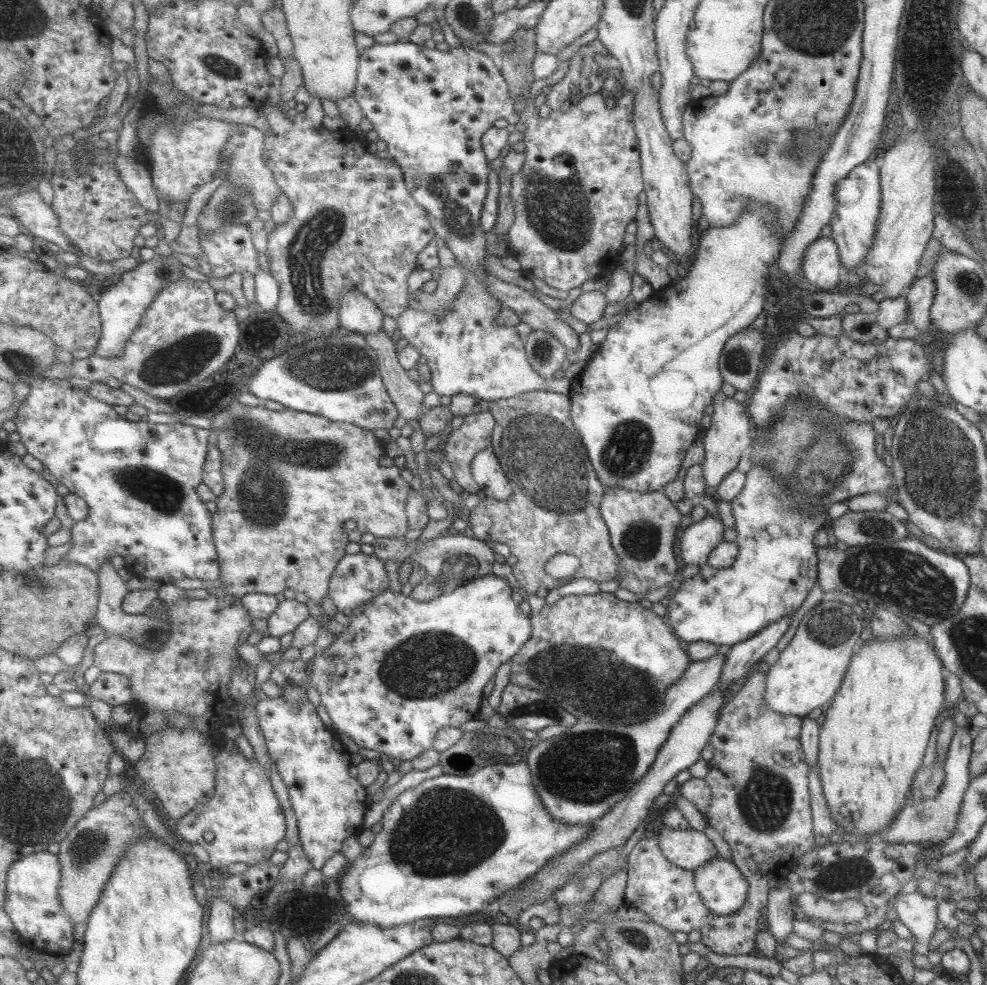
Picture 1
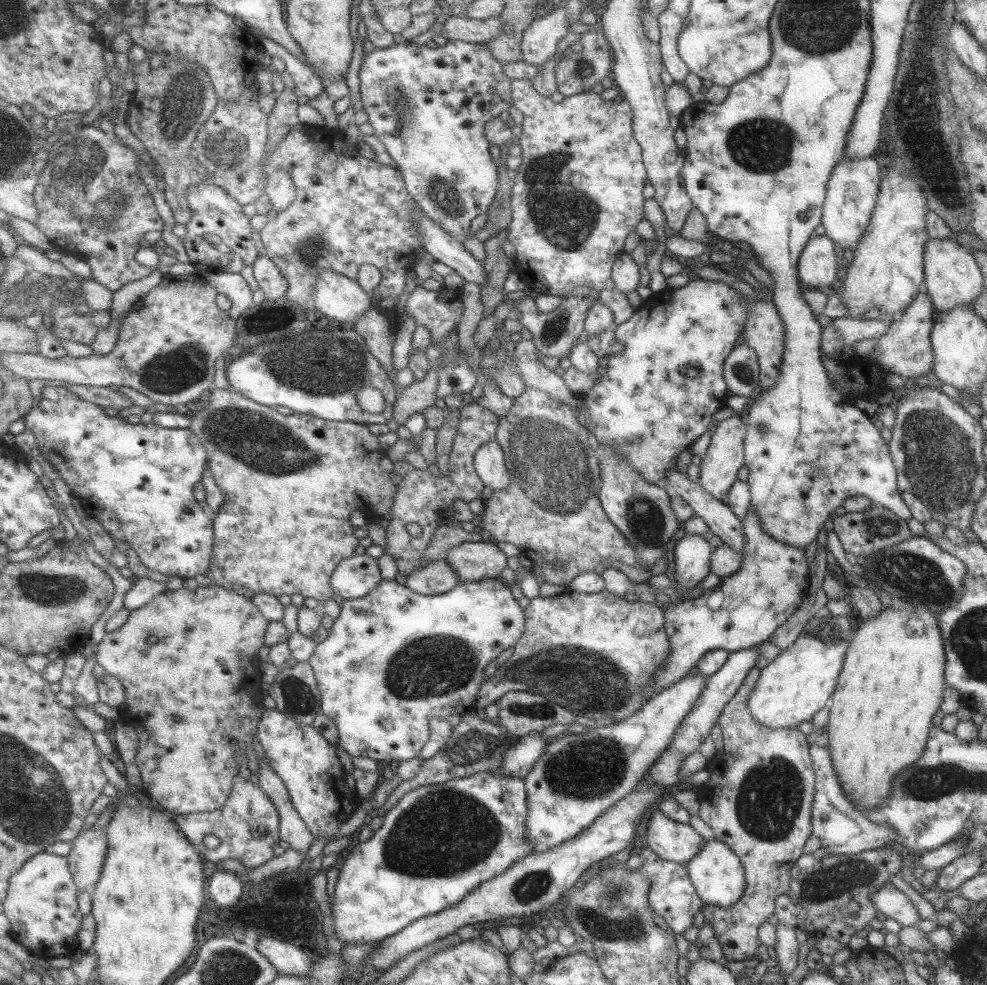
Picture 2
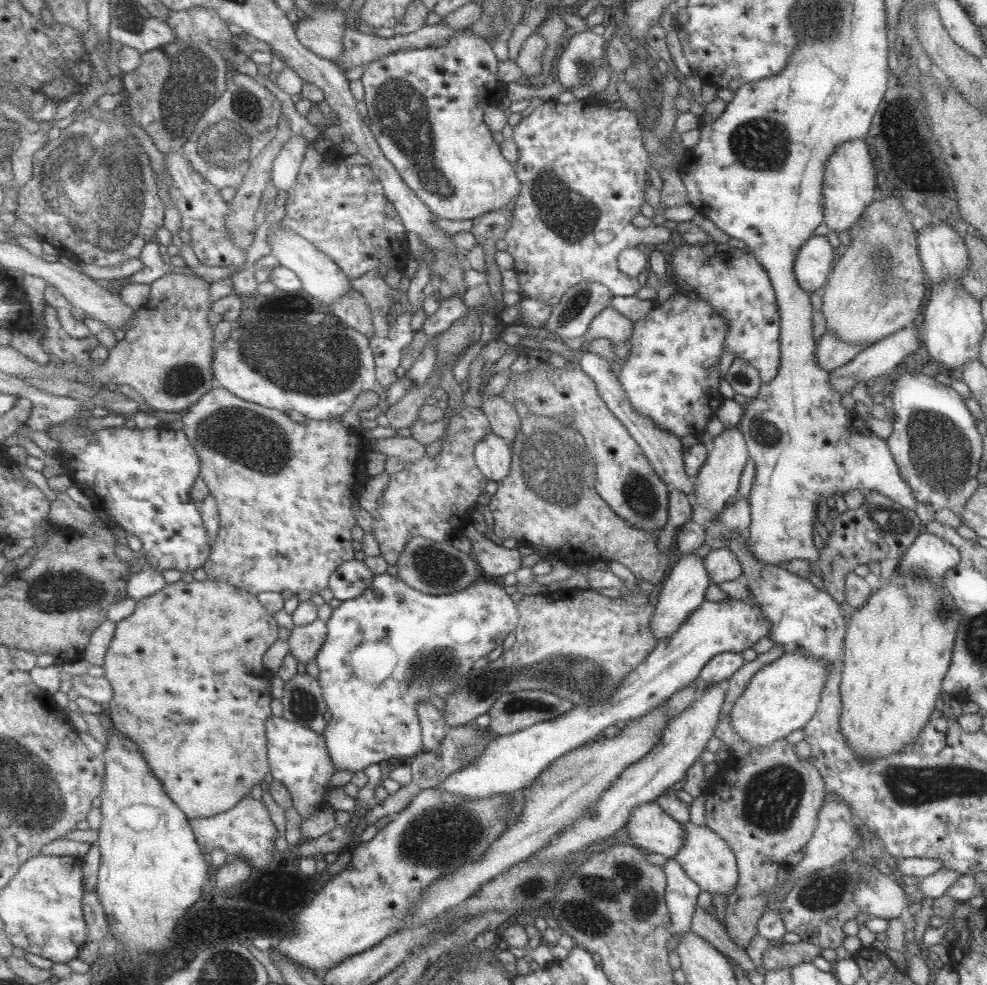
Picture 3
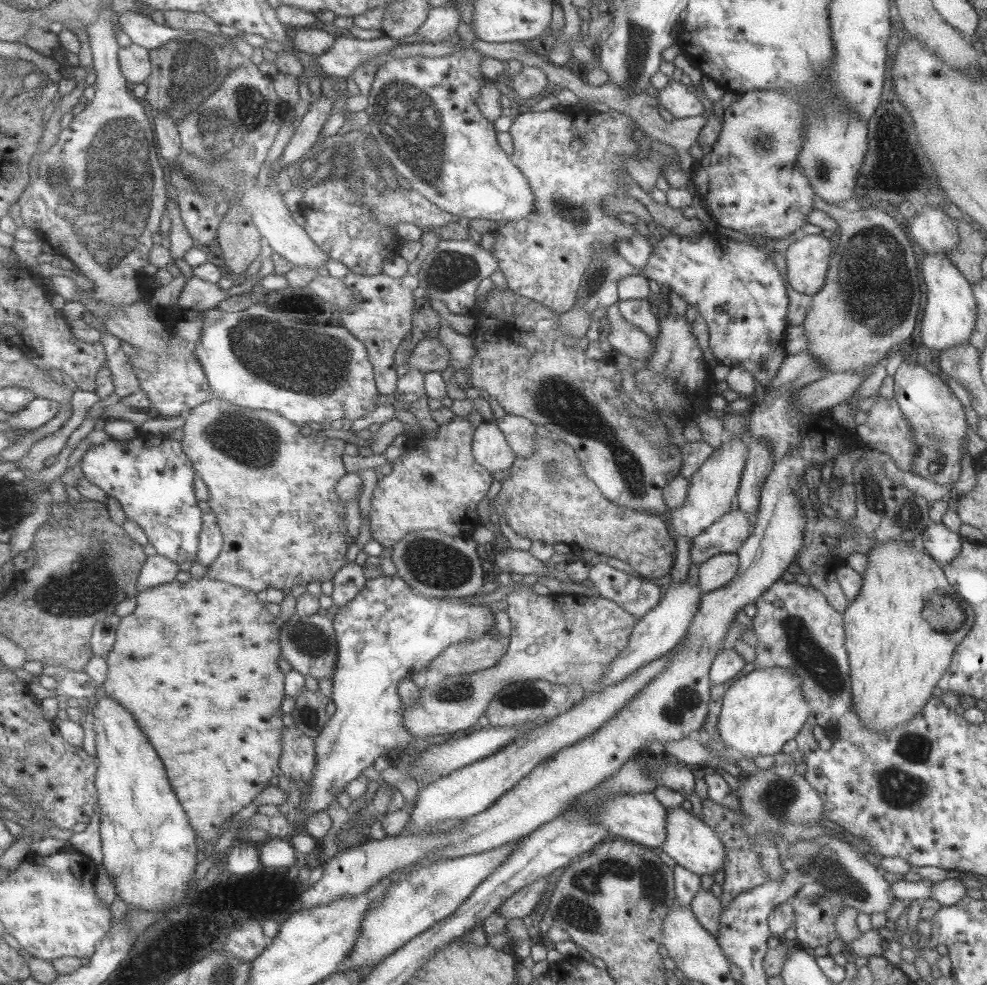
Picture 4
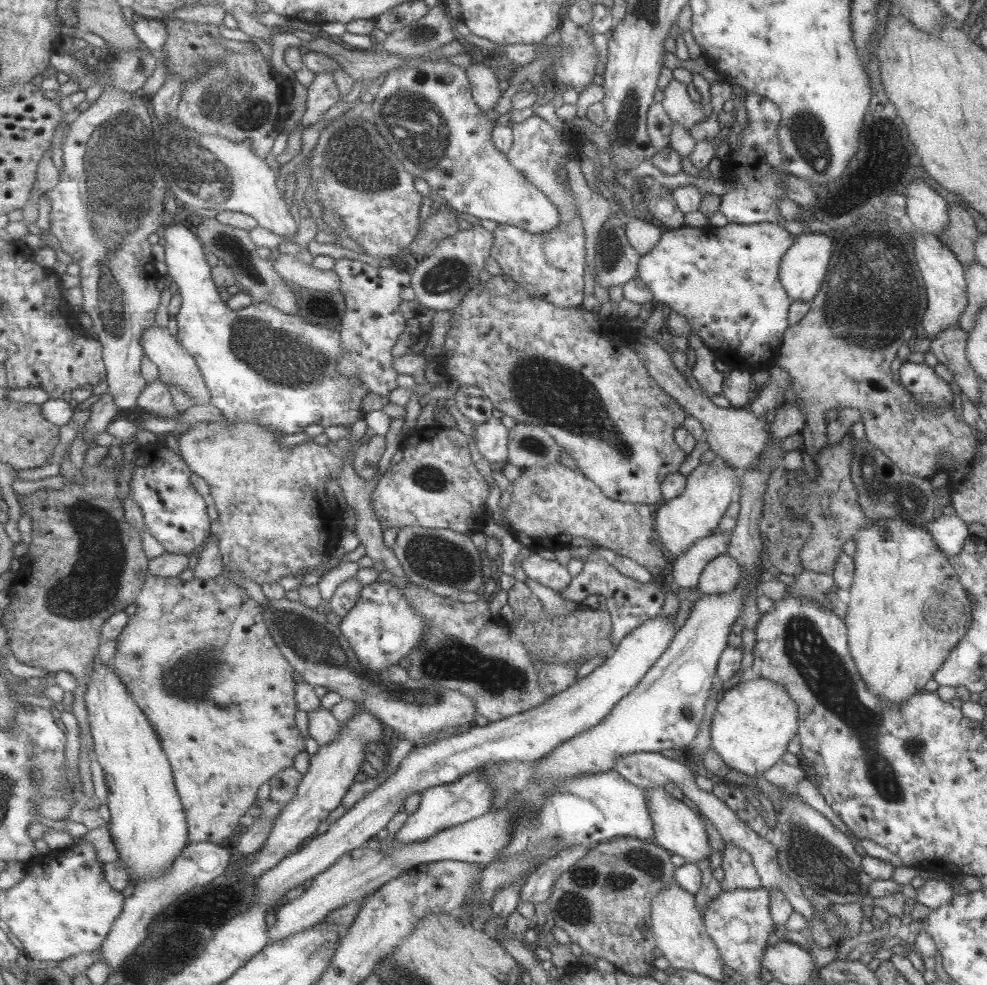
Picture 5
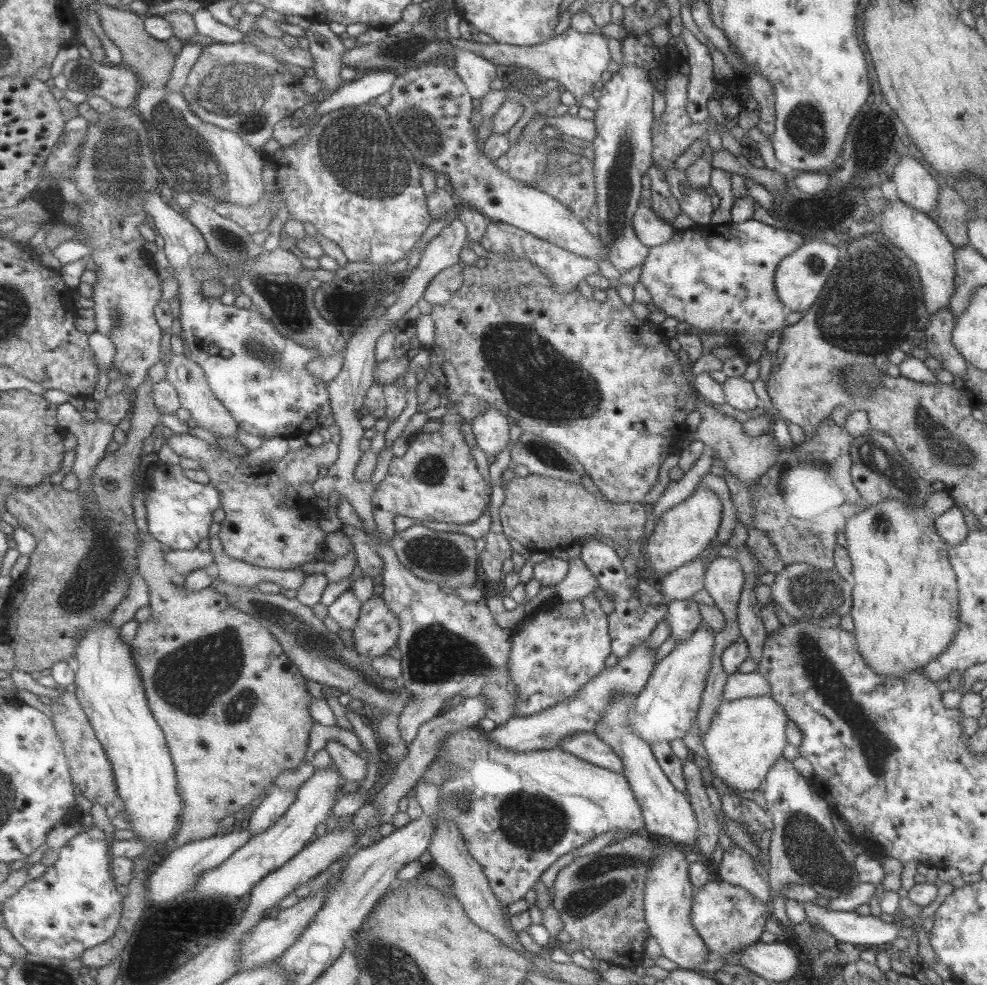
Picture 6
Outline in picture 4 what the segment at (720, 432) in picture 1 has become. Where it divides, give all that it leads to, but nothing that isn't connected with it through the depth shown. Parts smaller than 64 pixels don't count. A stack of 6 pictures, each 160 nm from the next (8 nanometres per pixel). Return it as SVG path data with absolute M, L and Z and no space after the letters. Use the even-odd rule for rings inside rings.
M727 437L716 449L713 449L711 456L690 476L683 504L674 510L668 510L670 530L674 530L678 535L693 538L701 534L712 522L715 522L715 519L730 510L731 502L737 494L747 449L745 441Z

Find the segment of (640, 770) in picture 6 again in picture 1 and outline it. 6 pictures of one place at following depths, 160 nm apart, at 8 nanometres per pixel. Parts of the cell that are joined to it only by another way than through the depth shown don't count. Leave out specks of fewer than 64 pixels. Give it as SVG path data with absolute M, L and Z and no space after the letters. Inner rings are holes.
M718 855L693 872L701 902L713 914L727 916L744 905L748 882L730 861Z

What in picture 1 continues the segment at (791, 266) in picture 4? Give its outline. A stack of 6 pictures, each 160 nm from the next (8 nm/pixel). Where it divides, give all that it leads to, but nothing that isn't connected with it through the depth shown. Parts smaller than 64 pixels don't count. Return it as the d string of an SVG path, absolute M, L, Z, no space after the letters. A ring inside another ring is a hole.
M817 238L803 254L801 259L802 276L821 291L837 289L837 274L841 270L841 262L836 245L831 238Z

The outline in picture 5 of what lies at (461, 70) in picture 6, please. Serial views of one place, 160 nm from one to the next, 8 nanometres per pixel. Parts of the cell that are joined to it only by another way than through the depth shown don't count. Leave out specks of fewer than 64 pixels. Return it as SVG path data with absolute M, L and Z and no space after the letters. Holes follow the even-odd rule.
M476 63L467 68L474 91L474 97L478 105L485 111L495 110L503 90L499 88L499 75L496 72L496 64L485 65Z

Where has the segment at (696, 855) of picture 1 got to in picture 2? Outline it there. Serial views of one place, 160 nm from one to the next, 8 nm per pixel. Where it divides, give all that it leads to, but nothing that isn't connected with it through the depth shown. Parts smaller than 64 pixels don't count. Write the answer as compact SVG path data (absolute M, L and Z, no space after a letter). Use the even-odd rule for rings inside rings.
M659 810L653 811L648 821L645 842L659 858L684 866L704 845L690 825L675 822Z

